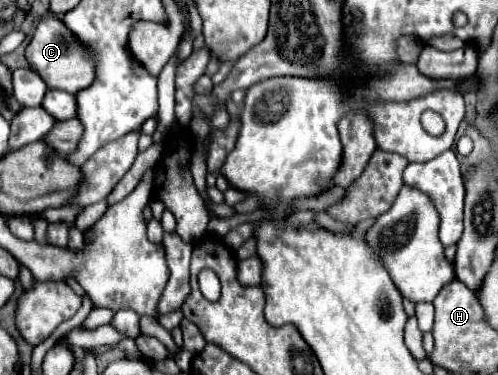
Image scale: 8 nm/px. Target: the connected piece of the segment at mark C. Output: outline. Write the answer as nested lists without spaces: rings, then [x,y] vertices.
[[[42,18],[36,26],[36,32],[26,46],[26,60],[30,68],[46,82],[48,88],[66,90],[70,94],[76,94],[82,88],[88,88],[94,80],[94,66],[88,58],[88,52],[74,40],[70,30],[58,20],[58,18]]]

